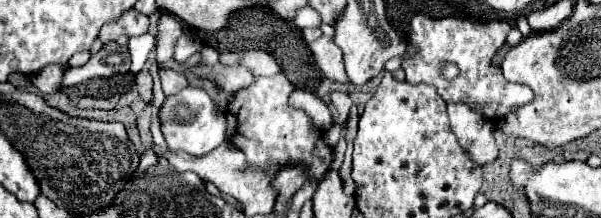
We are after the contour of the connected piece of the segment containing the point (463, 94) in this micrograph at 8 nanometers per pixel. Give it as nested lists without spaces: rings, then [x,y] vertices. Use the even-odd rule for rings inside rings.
[[[413,18],[413,34],[409,34],[409,44],[417,48],[417,54],[403,60],[401,68],[407,74],[409,84],[433,84],[445,102],[467,102],[473,110],[483,112],[489,120],[501,120],[513,108],[519,108],[533,100],[533,92],[523,84],[511,84],[501,68],[493,66],[491,58],[505,44],[511,26],[507,22],[473,22],[467,18]],[[453,62],[459,74],[453,80],[445,80],[441,74],[441,64]]]

